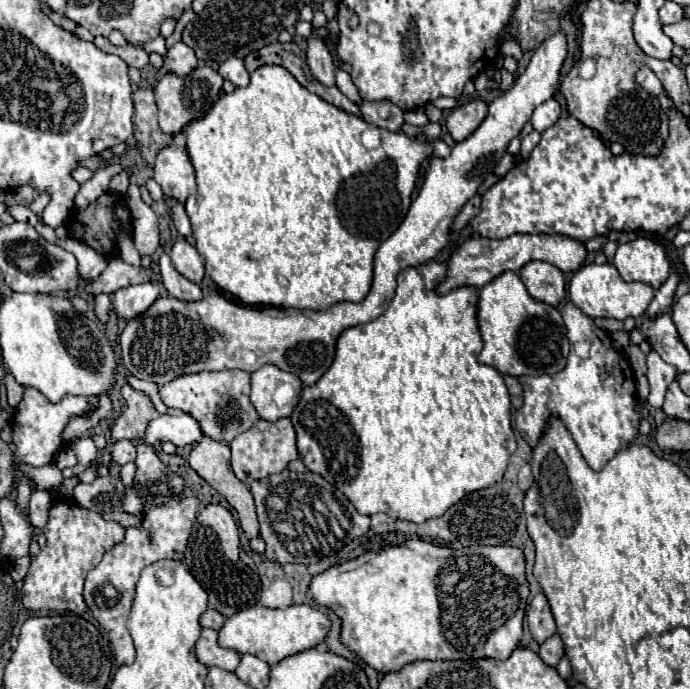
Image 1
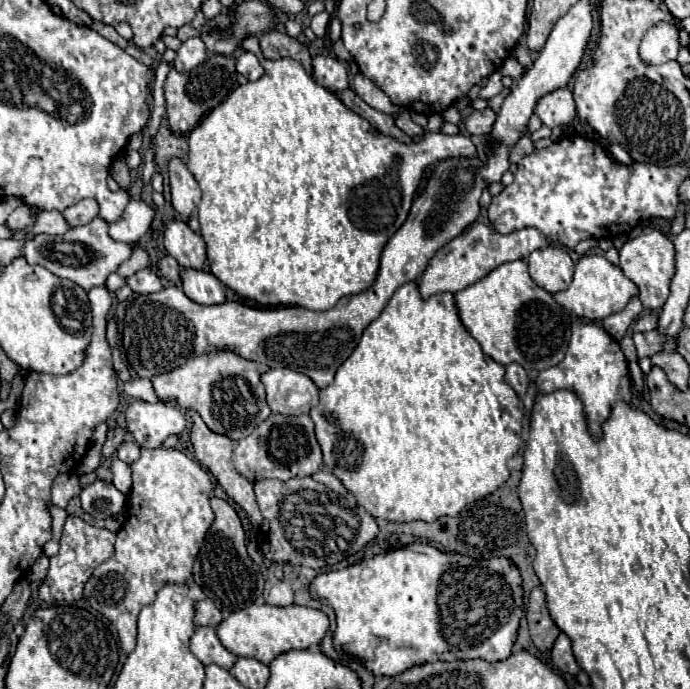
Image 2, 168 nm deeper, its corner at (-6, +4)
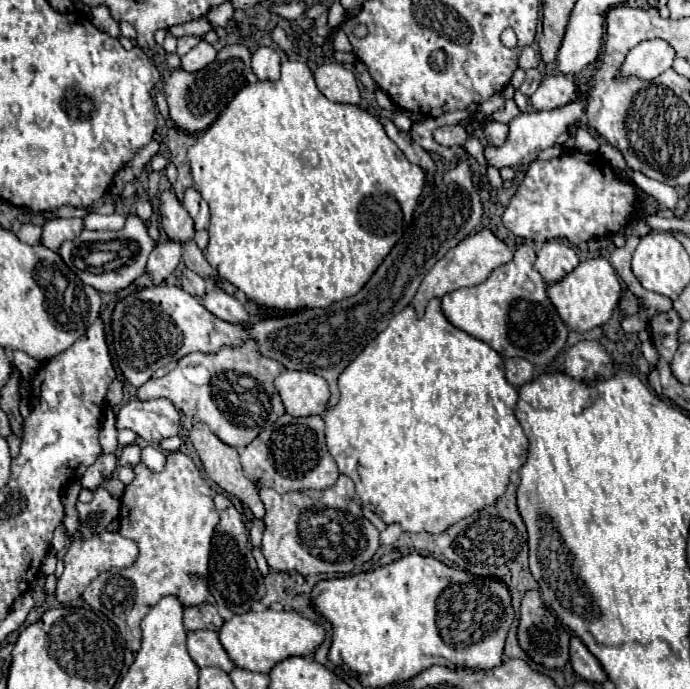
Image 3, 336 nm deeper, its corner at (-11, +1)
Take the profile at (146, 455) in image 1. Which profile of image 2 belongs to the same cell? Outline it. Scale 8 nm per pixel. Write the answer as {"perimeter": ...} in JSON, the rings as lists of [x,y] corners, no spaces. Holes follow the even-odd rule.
{"perimeter":[[[167,447],[141,449],[141,457],[135,463],[131,463],[131,479],[133,487],[125,503],[125,521],[117,531],[115,555],[109,561],[101,563],[85,583],[85,599],[95,611],[99,611],[101,615],[109,617],[111,623],[115,623],[121,649],[125,653],[131,653],[135,649],[137,615],[145,605],[151,605],[155,601],[159,587],[167,583],[183,585],[189,579],[191,567],[195,563],[199,547],[203,545],[205,533],[215,519],[209,505],[211,495],[209,473],[199,463],[189,459],[181,449]]]}

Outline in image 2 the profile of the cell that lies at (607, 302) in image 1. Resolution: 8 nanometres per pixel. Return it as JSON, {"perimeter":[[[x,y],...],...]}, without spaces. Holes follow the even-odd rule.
{"perimeter":[[[585,255],[585,257],[581,257],[577,261],[575,275],[573,275],[569,287],[565,291],[555,293],[553,297],[571,315],[577,315],[577,317],[581,317],[585,321],[603,321],[611,313],[623,311],[623,307],[627,305],[627,301],[633,295],[637,295],[637,287],[635,287],[633,281],[623,277],[619,267],[611,265],[601,255]]]}

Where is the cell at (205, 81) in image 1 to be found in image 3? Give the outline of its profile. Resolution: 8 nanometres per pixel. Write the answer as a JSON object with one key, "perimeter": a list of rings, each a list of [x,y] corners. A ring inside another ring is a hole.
{"perimeter":[[[232,44],[232,46],[224,46],[210,66],[194,74],[176,68],[170,74],[168,82],[164,84],[164,96],[170,108],[170,118],[176,122],[176,126],[190,134],[206,130],[230,104],[230,100],[246,86],[244,72],[248,72],[248,64],[250,64],[250,52],[246,50],[246,46]]]}

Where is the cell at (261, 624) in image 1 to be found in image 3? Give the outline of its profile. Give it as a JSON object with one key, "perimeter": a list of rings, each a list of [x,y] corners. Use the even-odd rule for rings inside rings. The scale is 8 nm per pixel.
{"perimeter":[[[266,608],[264,612],[246,612],[240,616],[232,616],[228,622],[224,622],[218,634],[224,650],[238,668],[246,668],[252,672],[270,672],[272,666],[282,662],[284,658],[314,654],[316,648],[322,644],[326,630],[324,626],[304,618],[294,610],[276,612]]]}

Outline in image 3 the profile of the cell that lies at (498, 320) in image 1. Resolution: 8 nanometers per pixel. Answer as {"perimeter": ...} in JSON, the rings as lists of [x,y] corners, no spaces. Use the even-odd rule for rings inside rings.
{"perimeter":[[[522,244],[516,248],[514,260],[496,268],[482,284],[446,294],[442,312],[456,328],[490,344],[502,358],[524,358],[536,368],[544,368],[564,350],[568,326],[552,306],[548,286],[534,270],[534,260],[532,246]]]}

